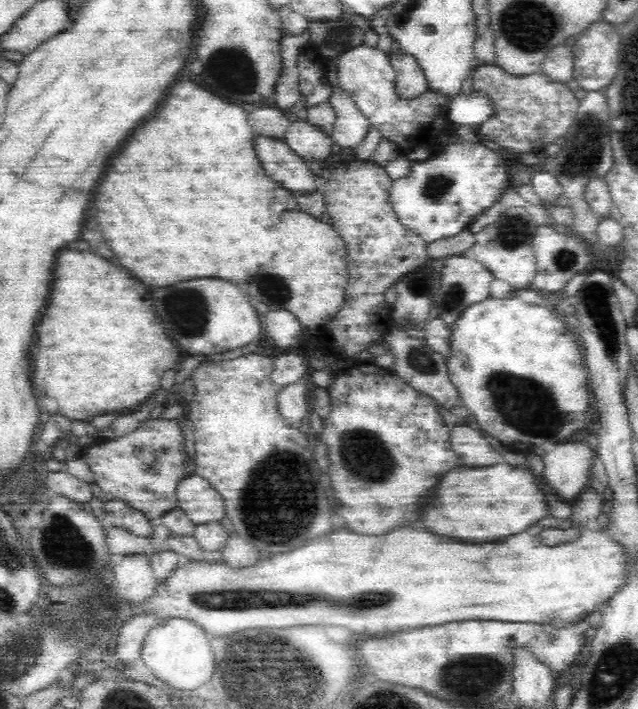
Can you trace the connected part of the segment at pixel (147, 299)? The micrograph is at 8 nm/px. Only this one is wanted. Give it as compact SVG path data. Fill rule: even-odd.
M64 250L56 258L50 304L46 306L46 316L42 316L44 324L38 330L40 352L34 364L34 382L56 400L60 414L73 420L89 420L88 416L94 414L114 414L146 400L150 392L160 388L164 370L178 356L172 338L168 338L154 312L154 298L148 286L116 268L90 252Z

